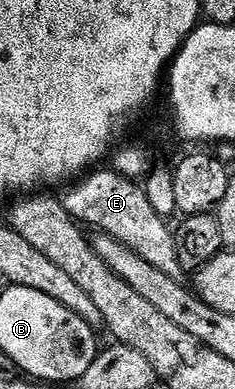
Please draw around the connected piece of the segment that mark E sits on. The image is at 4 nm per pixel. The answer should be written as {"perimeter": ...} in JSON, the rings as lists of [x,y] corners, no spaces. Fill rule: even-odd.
{"perimeter":[[[103,169],[86,174],[67,189],[69,191],[61,199],[63,207],[77,223],[109,234],[138,252],[140,257],[159,271],[180,278],[183,268],[180,265],[174,230],[169,229],[164,219],[158,215],[148,195],[137,185],[139,183],[136,180],[113,169],[99,170]]]}

